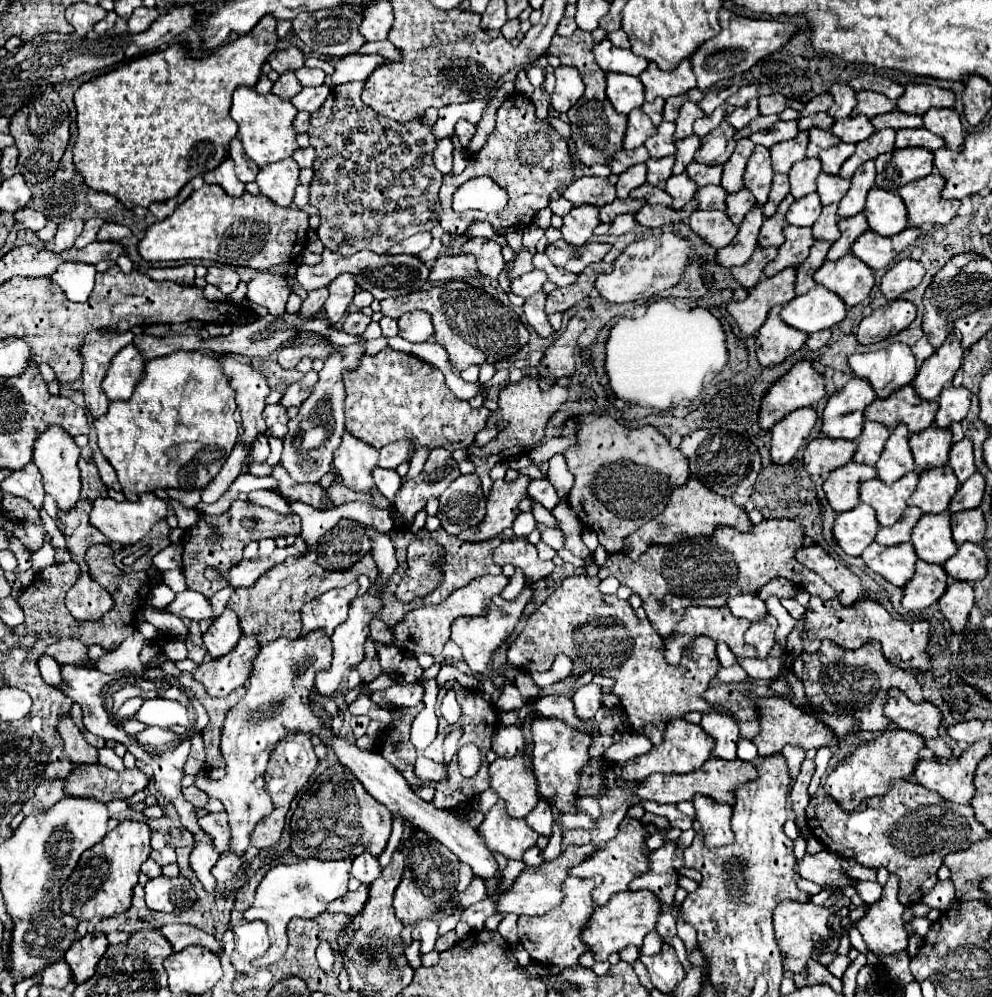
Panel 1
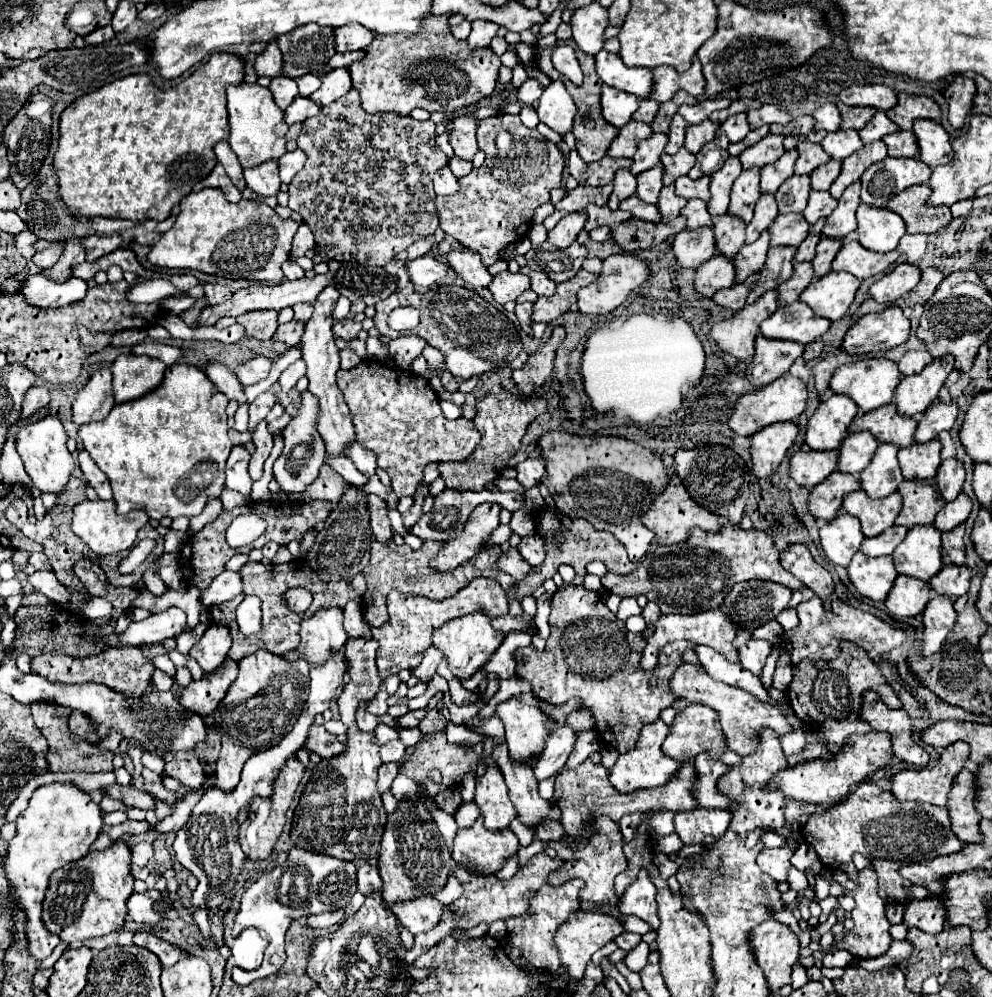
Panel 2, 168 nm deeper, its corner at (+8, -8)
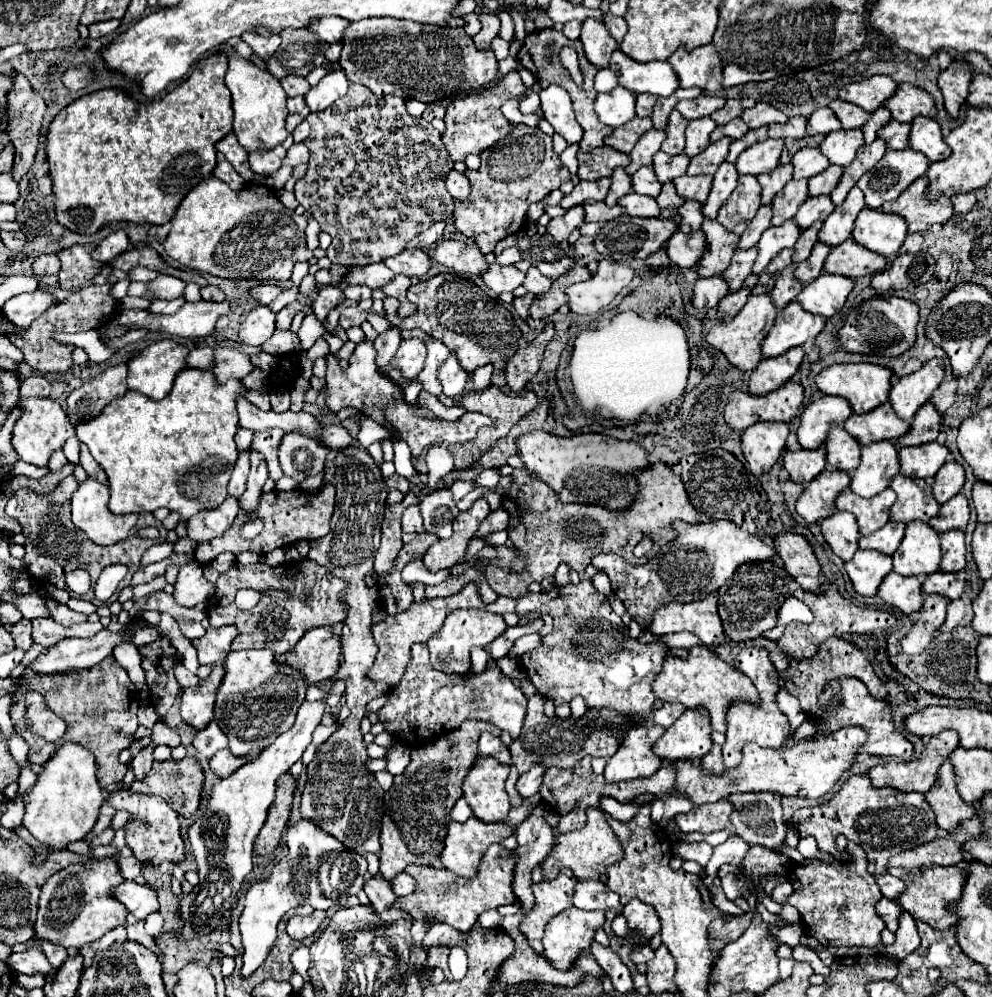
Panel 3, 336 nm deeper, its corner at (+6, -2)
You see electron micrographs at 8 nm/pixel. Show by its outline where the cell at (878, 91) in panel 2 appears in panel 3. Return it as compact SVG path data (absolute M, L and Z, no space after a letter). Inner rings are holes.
M872 76L868 80L854 82L854 84L840 88L838 96L840 100L852 102L864 108L866 112L874 112L878 106L882 106L884 100L888 100L888 96L896 92L896 88L898 84L890 76Z

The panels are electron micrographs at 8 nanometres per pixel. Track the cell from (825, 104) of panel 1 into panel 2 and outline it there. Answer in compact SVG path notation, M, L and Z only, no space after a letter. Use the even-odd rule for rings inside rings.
M798 116L790 124L784 126L782 134L784 136L788 136L788 134L808 134L812 130L814 130L814 118L812 116Z

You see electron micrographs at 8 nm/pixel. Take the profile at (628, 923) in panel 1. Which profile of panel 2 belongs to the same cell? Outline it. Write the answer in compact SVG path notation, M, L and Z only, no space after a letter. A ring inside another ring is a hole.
M576 910L572 914L572 918L568 918L566 924L562 924L558 928L558 934L554 936L554 946L558 946L558 954L562 964L568 968L570 976L576 980L584 978L584 970L592 958L592 954L596 950L600 950L602 946L610 944L616 936L620 936L624 932L624 924L606 912L588 912L588 910Z

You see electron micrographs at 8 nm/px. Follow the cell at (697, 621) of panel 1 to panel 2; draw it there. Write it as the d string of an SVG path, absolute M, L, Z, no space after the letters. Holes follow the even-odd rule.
M708 610L708 612L698 612L698 614L692 614L692 616L682 616L682 614L666 614L666 616L660 616L658 622L656 622L656 630L654 634L648 638L648 644L644 648L644 654L642 654L642 670L650 672L654 670L654 666L658 664L658 652L664 644L668 642L674 642L674 640L692 640L694 644L704 644L704 646L710 646L714 648L716 652L724 654L726 658L732 658L732 640L736 636L736 626L720 612L720 610Z

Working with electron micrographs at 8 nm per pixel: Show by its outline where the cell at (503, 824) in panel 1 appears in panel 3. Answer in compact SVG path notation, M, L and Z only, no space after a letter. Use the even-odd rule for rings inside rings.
M470 816L464 824L450 822L440 862L456 876L472 878L476 876L484 850L494 842L502 842L510 834L514 834L514 830L504 822L486 824L476 820L476 816Z

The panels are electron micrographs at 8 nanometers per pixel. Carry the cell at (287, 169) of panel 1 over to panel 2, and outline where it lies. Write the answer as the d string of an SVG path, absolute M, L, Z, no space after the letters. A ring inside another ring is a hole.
M270 160L262 166L246 168L244 178L250 190L254 190L258 196L276 196L280 190L280 176L278 176L278 162Z

